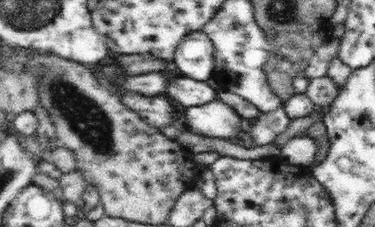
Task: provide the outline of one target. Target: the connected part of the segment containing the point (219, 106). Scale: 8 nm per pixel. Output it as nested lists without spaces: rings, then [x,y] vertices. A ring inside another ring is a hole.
[[[211,100],[203,106],[191,106],[185,110],[189,126],[201,135],[215,138],[233,138],[241,132],[241,116],[229,105]]]

